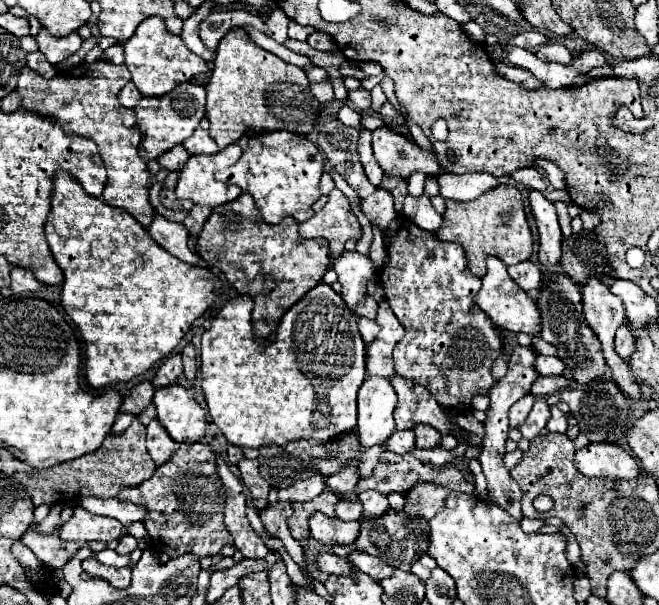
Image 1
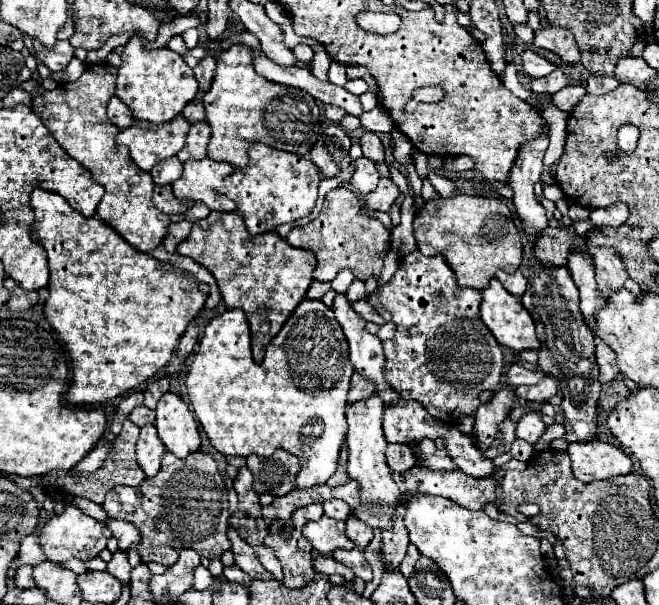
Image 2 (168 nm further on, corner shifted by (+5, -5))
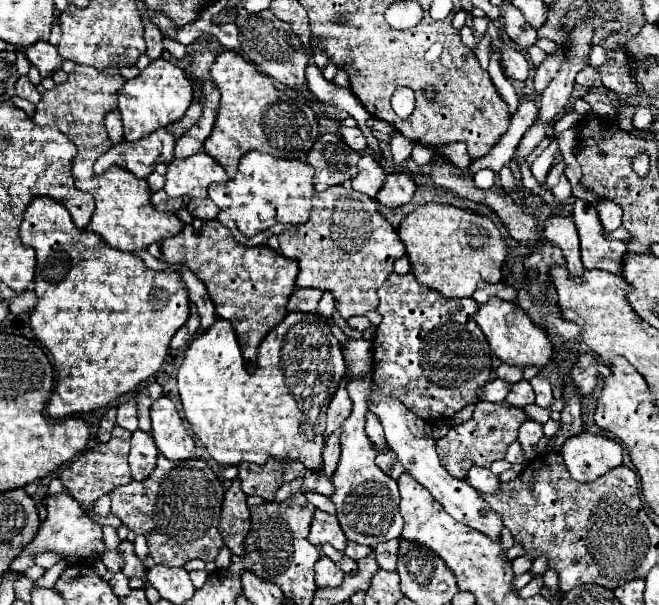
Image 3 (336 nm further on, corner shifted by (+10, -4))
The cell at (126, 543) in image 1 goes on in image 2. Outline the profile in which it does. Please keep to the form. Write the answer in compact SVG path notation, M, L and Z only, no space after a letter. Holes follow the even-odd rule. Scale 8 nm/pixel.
M117 551L117 553L113 555L113 559L107 563L107 571L109 571L117 581L121 581L123 585L127 585L129 579L131 579L131 565L129 565L129 561L127 561L127 555L123 555L123 551Z

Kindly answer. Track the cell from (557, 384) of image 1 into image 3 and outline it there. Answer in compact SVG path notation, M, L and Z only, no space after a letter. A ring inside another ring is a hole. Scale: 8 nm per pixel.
M526 380L516 382L516 384L512 386L512 390L508 392L506 402L508 402L510 406L518 406L518 408L528 406L528 404L534 404L534 390L532 390L530 382L526 382Z

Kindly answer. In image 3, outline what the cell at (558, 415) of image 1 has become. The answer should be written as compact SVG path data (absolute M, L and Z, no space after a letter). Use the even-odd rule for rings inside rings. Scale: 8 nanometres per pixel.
M536 374L536 376L530 380L530 384L532 384L534 392L536 392L536 404L542 408L550 408L552 400L554 400L554 398L552 398L550 382L548 382L544 376Z

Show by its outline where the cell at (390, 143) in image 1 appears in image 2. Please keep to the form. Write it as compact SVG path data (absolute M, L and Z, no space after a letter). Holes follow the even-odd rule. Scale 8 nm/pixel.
M365 131L365 133L361 135L359 143L361 143L363 155L365 155L367 159L371 159L373 163L381 163L381 161L385 159L383 145L381 145L381 141L379 141L379 137L377 137L375 133L369 133L369 131Z

